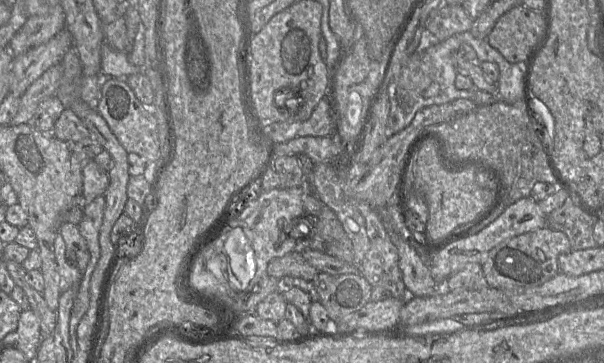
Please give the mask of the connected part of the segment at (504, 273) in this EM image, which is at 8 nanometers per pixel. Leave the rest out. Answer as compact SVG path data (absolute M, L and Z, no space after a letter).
M547 226L507 239L492 248L482 263L488 285L499 290L528 289L547 282L559 271L558 256L571 252L568 237Z

